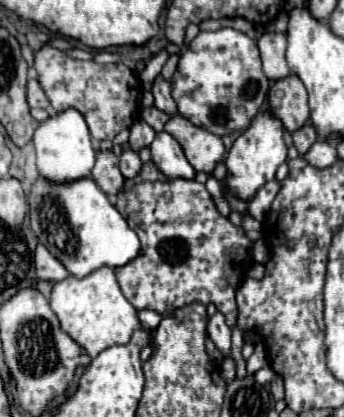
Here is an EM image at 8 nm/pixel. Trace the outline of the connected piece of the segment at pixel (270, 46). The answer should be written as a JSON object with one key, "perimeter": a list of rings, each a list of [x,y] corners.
{"perimeter":[[[266,32],[258,38],[258,48],[268,80],[282,80],[290,74],[286,64],[286,34]]]}

